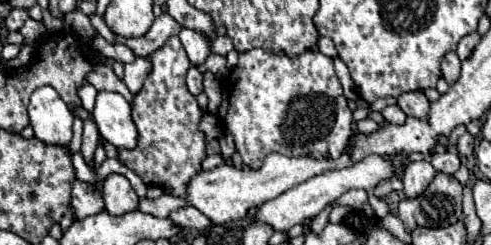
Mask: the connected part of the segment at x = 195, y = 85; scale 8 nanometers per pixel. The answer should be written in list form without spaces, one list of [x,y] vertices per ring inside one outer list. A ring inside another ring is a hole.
[[[191,66],[187,72],[187,88],[193,96],[197,96],[203,90],[203,74],[195,66]]]

